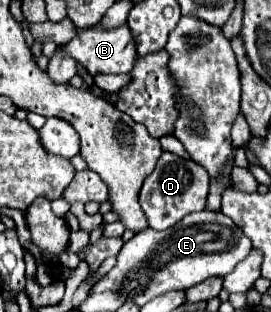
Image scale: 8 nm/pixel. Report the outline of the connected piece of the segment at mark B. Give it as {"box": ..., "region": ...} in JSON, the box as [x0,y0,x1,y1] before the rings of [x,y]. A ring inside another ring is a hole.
{"box":[64,25,136,73],"region":[[[100,25],[82,29],[68,45],[64,45],[66,53],[70,53],[88,73],[130,73],[136,61],[136,43],[128,29],[128,25],[120,25],[114,29],[104,29]]]}

